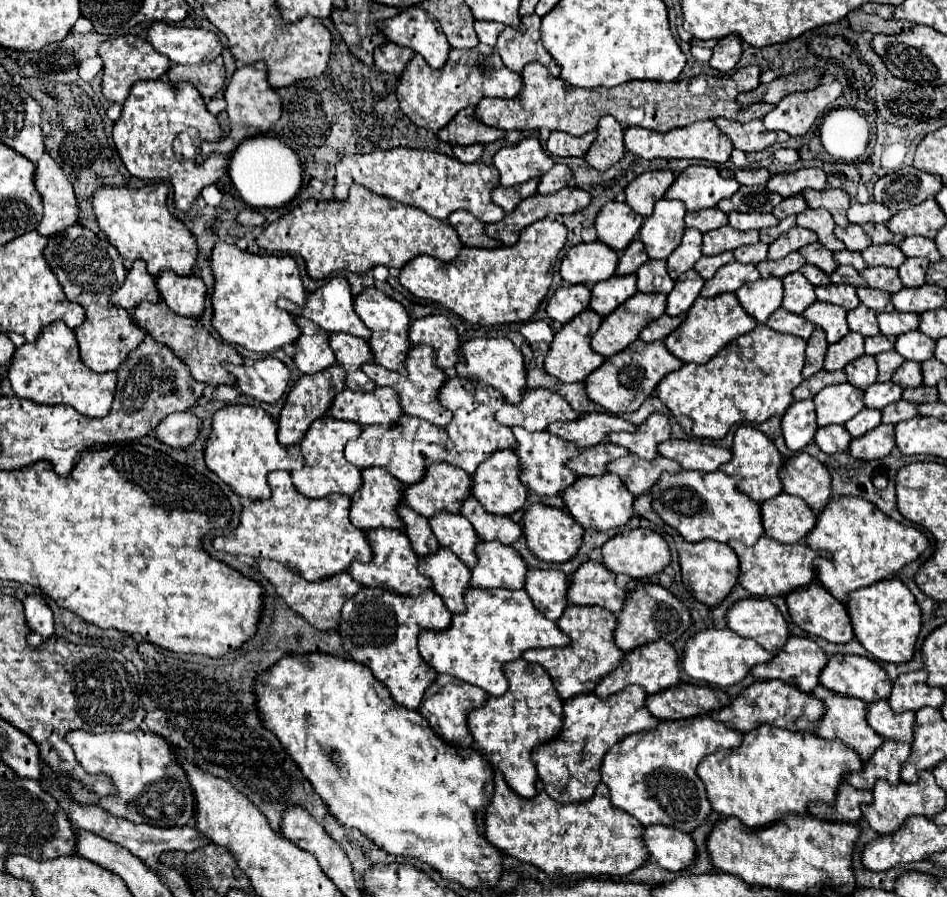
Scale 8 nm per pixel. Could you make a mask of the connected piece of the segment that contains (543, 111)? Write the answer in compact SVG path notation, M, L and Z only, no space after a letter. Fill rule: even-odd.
M528 63L526 69L522 71L522 79L524 79L524 89L516 99L482 99L476 107L476 117L480 121L484 121L490 127L498 127L504 131L510 129L548 129L548 131L562 131L568 135L584 135L588 131L594 131L598 125L598 119L602 119L604 115L612 115L616 117L624 127L628 125L640 125L646 129L654 129L654 131L672 131L678 127L686 127L694 121L704 121L704 119L716 119L716 117L728 117L728 119L736 119L740 123L748 123L752 119L762 119L766 113L770 113L774 109L774 105L770 103L754 103L748 107L738 107L738 93L746 91L746 89L754 89L760 83L760 67L758 65L748 65L746 71L742 69L740 73L746 73L742 79L734 77L708 77L708 75L700 75L700 77L692 77L692 79L684 79L684 81L660 82L660 81L628 81L626 85L618 85L614 89L570 89L560 77L552 77L550 71L542 65L542 63Z

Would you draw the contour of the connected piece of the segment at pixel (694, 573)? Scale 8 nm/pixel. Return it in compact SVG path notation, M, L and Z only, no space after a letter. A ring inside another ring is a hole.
M672 535L672 537L676 541L676 549L678 549L678 557L680 557L682 583L686 585L690 595L694 599L698 599L700 603L708 605L708 607L718 605L736 583L736 577L738 577L738 557L736 557L736 553L728 545L722 545L718 541L688 543L680 535Z

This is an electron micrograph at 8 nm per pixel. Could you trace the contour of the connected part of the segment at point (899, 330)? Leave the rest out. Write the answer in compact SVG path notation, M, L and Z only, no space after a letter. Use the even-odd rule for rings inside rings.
M900 311L878 313L878 325L880 325L882 335L900 337L908 331L916 331L918 323L920 323L920 315L916 313L900 313Z

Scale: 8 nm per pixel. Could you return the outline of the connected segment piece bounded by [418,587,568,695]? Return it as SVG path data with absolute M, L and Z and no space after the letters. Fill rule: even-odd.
M468 589L464 593L466 611L452 615L452 623L444 631L422 631L418 649L422 659L436 671L448 673L460 681L484 689L488 695L502 695L508 681L502 673L506 661L514 661L526 649L564 647L568 637L558 625L534 609L524 589Z

